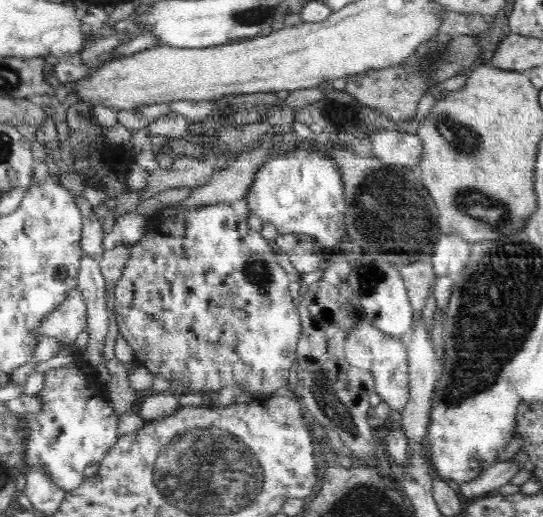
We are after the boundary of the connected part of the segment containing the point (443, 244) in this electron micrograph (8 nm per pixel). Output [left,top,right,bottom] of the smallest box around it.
[431,234,473,277]

